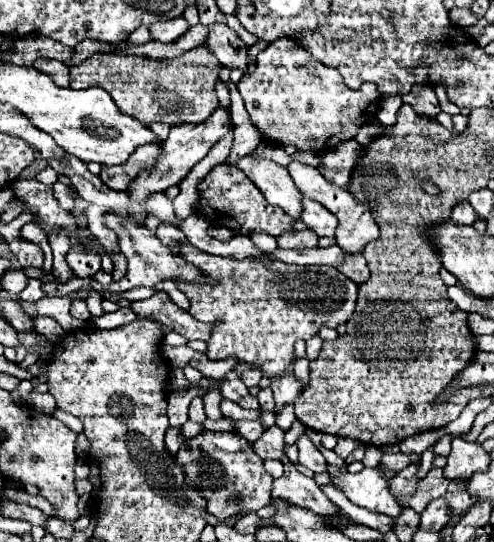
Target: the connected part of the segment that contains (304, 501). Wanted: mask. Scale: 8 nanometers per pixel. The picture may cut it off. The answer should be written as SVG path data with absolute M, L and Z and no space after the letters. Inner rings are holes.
M294 463L284 465L284 475L280 479L274 479L272 497L280 497L288 501L290 505L310 509L316 515L328 515L328 517L340 517L344 511L336 507L316 485L312 477L302 475Z

